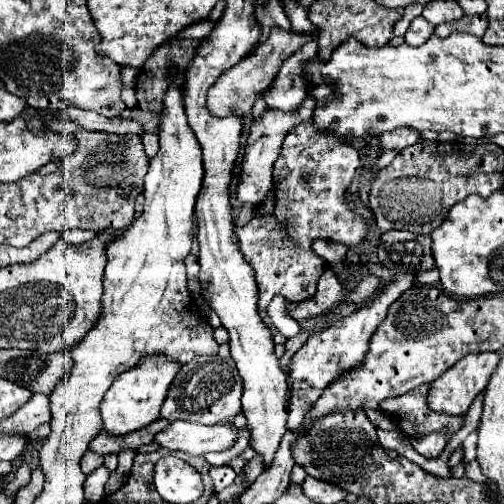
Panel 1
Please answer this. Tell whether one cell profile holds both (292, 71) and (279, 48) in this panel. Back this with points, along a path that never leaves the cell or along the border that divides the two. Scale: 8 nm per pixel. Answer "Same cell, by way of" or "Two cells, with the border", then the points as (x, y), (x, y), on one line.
Two cells, with the border (259, 96), (259, 92), (270, 86), (270, 83), (278, 74), (286, 59), (301, 51), (306, 46), (306, 43), (314, 39), (314, 36)

